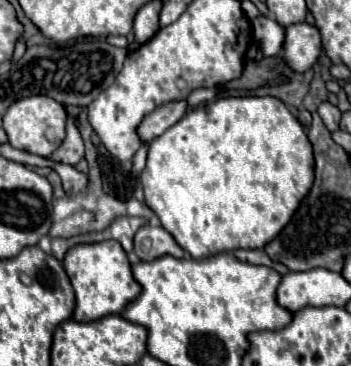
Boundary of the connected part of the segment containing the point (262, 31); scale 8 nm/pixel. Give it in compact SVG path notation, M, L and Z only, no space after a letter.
M256 17L252 21L254 37L260 41L260 47L266 57L274 57L282 51L284 45L284 27L270 17Z

